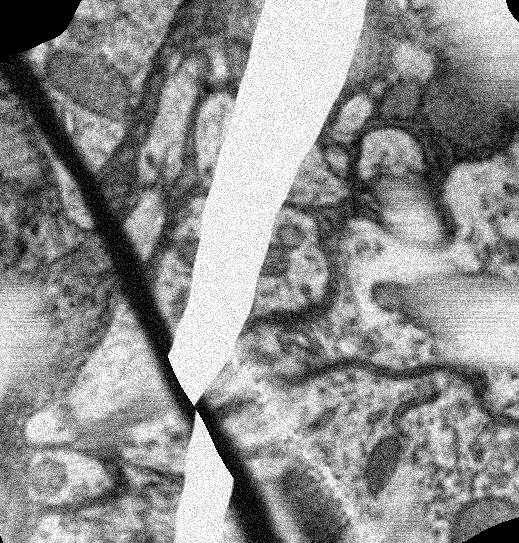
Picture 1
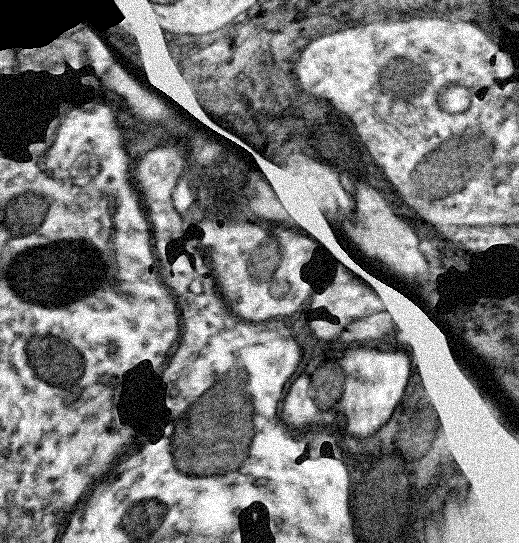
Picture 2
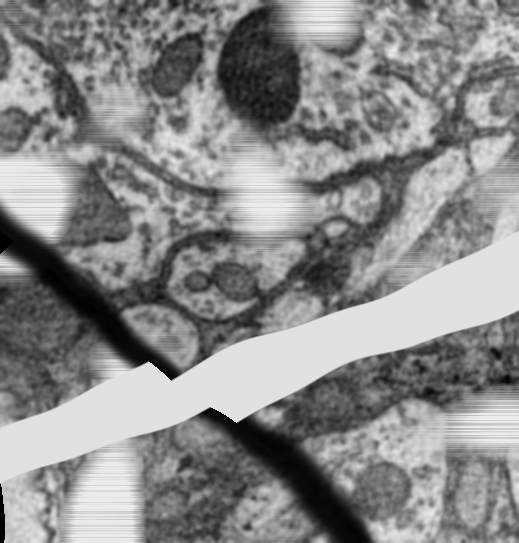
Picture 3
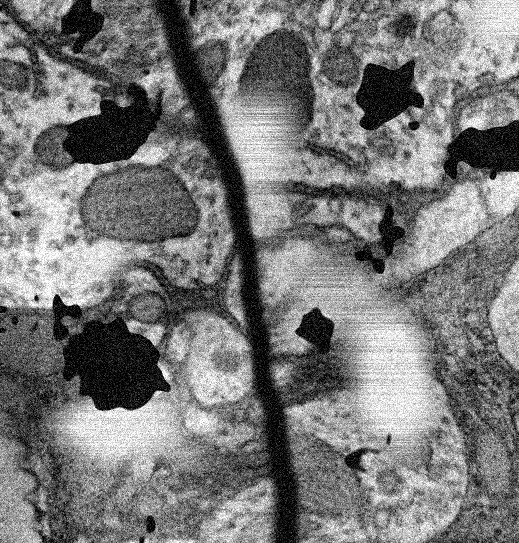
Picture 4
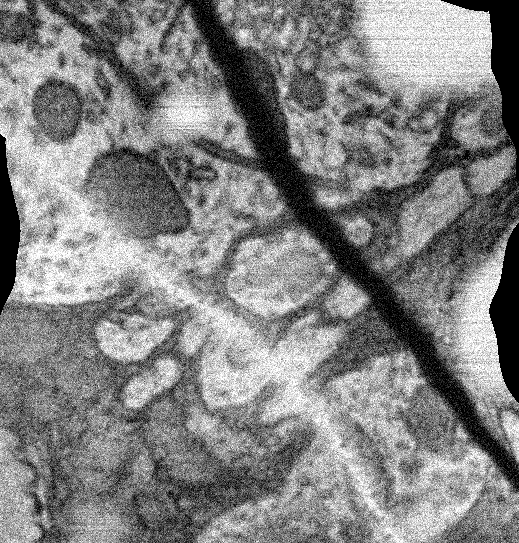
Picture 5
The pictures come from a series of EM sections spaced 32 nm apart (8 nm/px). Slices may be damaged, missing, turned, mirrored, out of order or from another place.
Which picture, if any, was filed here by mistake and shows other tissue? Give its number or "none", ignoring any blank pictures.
none

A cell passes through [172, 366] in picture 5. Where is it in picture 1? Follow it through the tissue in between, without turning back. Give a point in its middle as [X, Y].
[354, 111]

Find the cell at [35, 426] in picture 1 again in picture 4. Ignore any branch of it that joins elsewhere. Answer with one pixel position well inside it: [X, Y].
[504, 192]

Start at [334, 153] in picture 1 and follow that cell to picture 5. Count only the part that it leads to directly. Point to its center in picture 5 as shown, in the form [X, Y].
[196, 332]

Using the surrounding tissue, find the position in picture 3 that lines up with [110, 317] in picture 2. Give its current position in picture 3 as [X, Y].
[209, 124]

